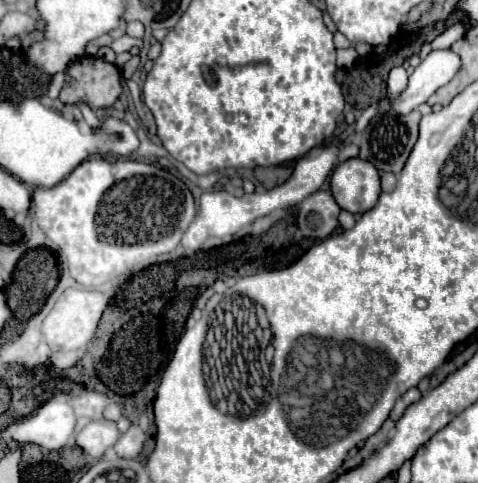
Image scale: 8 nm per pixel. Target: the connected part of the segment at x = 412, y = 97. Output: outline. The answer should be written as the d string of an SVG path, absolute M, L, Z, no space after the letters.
M452 49L446 51L430 51L426 59L414 69L408 81L408 89L400 95L400 99L394 103L394 109L400 115L410 113L418 105L426 103L428 97L442 85L446 85L458 71L460 57L452 53Z

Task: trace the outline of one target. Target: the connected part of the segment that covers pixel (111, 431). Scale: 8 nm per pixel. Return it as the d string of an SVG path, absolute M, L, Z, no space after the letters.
M92 421L76 437L76 443L92 459L100 459L108 447L112 447L120 437L120 431L114 421Z

